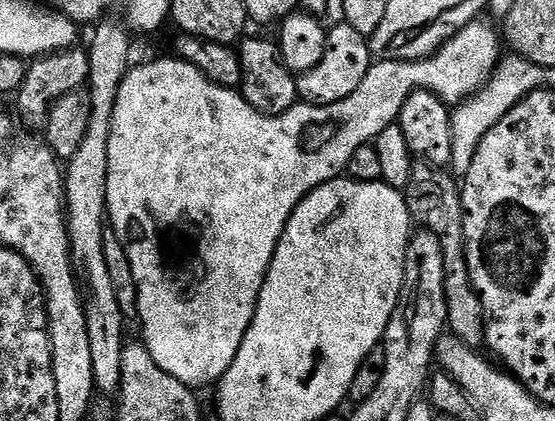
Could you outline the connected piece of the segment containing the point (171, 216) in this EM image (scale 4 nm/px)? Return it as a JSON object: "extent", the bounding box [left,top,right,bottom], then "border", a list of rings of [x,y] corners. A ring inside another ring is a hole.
{"extent":[107,19,503,390],"border":[[[485,19],[472,21],[467,27],[445,42],[436,53],[424,57],[422,61],[386,61],[378,60],[370,64],[363,83],[359,83],[359,91],[339,103],[330,105],[306,105],[298,103],[290,107],[278,117],[268,117],[251,107],[236,88],[218,85],[212,81],[202,69],[197,69],[191,62],[180,59],[173,61],[149,61],[146,65],[134,64],[126,73],[119,87],[119,95],[115,99],[115,115],[111,119],[111,139],[107,143],[107,214],[111,231],[125,245],[127,259],[131,263],[131,271],[135,275],[137,288],[137,321],[141,325],[143,343],[147,351],[151,351],[151,359],[167,371],[179,383],[188,385],[190,389],[200,390],[200,385],[216,386],[222,375],[235,363],[235,355],[239,355],[239,347],[247,335],[253,322],[255,307],[259,299],[259,291],[265,282],[267,271],[271,267],[271,259],[275,255],[275,247],[291,219],[298,203],[308,193],[315,191],[323,183],[336,181],[348,170],[351,155],[359,151],[359,147],[370,144],[388,125],[394,124],[403,111],[403,103],[417,89],[425,89],[428,93],[445,102],[450,107],[456,107],[463,101],[468,101],[489,82],[489,77],[497,69],[497,63],[503,56],[503,41]]]}

